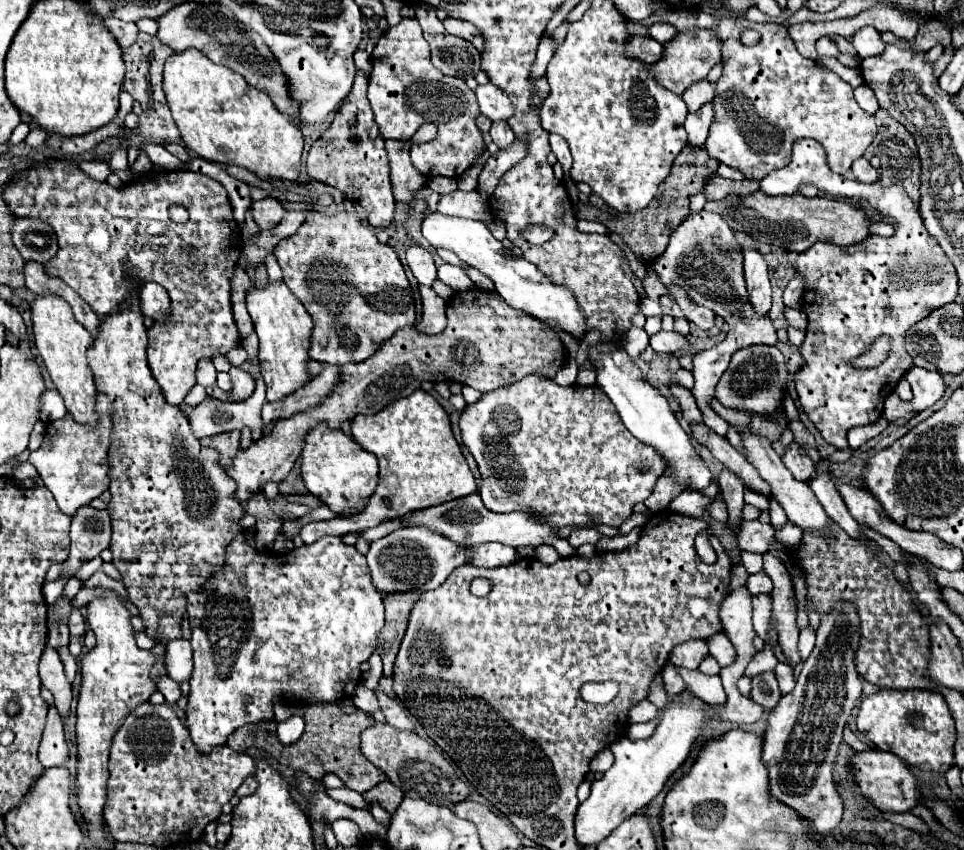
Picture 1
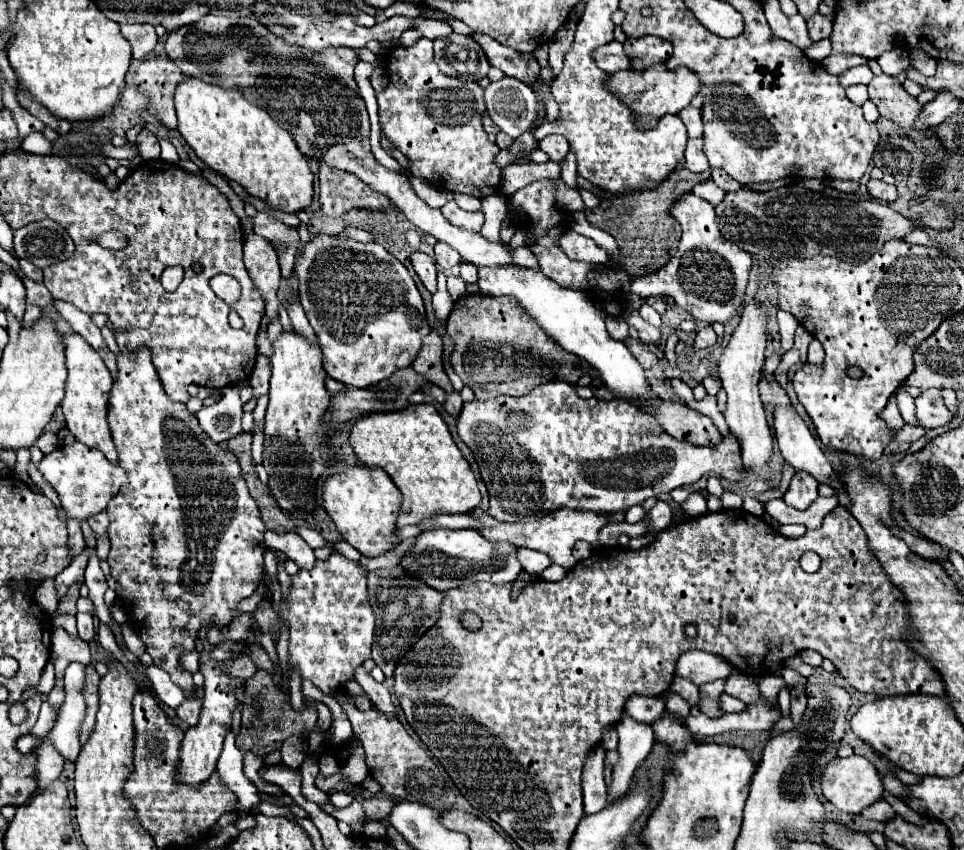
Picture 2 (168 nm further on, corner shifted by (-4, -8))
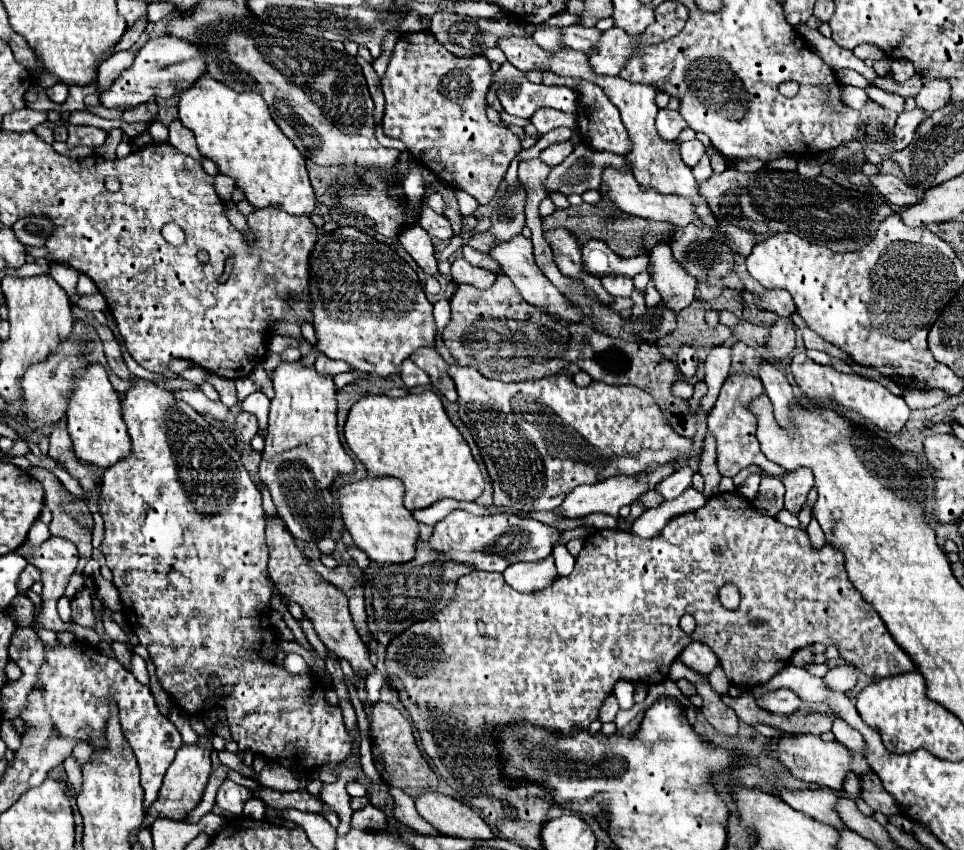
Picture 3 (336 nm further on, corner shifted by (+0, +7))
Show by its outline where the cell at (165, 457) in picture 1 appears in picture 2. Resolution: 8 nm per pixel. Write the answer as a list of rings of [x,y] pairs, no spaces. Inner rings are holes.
[[[137,347],[135,351],[119,351],[117,353],[117,377],[113,381],[113,387],[109,391],[109,413],[107,413],[107,421],[109,421],[109,429],[111,429],[111,435],[113,435],[113,443],[117,447],[117,453],[119,453],[119,465],[127,471],[127,481],[123,483],[121,491],[117,497],[113,497],[107,505],[107,515],[109,515],[109,539],[111,539],[111,553],[109,553],[109,567],[111,567],[111,577],[115,581],[119,581],[121,585],[121,597],[123,597],[123,607],[125,611],[129,613],[129,617],[135,623],[135,629],[139,633],[139,637],[143,639],[143,643],[147,645],[147,653],[153,657],[153,663],[161,669],[165,669],[171,679],[181,685],[185,691],[187,691],[187,697],[193,697],[193,679],[189,673],[185,673],[181,667],[179,667],[179,657],[183,653],[189,653],[195,649],[195,637],[197,637],[197,631],[205,625],[205,623],[213,623],[213,625],[219,625],[219,627],[227,627],[231,623],[231,619],[235,615],[239,615],[235,611],[235,605],[249,597],[259,581],[261,581],[261,565],[263,565],[263,553],[265,553],[265,545],[263,545],[263,533],[265,533],[265,523],[261,521],[261,515],[259,515],[259,507],[257,503],[253,501],[253,497],[249,495],[247,491],[247,485],[245,485],[245,479],[241,475],[241,469],[239,469],[239,461],[233,453],[227,453],[223,451],[217,443],[213,443],[205,431],[201,431],[197,419],[193,413],[187,411],[185,405],[181,403],[175,403],[171,401],[163,387],[161,387],[161,381],[157,379],[157,371],[151,363],[151,351],[145,349],[145,347]]]

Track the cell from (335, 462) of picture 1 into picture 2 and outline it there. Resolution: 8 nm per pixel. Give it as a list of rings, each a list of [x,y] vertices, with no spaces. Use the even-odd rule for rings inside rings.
[[[355,463],[347,465],[345,473],[329,475],[323,481],[323,507],[327,515],[335,521],[341,537],[367,557],[375,557],[393,549],[399,503],[399,489],[395,487],[395,483],[391,483],[389,475],[379,467]]]

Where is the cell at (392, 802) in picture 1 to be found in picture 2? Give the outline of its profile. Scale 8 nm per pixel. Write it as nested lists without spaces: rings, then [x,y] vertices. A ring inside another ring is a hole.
[[[369,797],[369,799],[363,799],[363,807],[369,819],[387,819],[395,803],[391,797]]]

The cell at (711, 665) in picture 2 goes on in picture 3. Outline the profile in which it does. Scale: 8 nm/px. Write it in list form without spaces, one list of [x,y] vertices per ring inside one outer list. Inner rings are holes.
[[[691,642],[679,656],[683,660],[685,666],[693,668],[695,672],[699,674],[709,674],[715,666],[719,666],[719,660],[717,656],[713,654],[713,650],[705,644],[699,644],[699,642]]]

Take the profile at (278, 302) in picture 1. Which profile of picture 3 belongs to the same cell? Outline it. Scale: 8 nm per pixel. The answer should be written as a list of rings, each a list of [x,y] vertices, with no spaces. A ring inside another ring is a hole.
[[[299,360],[297,362],[281,362],[277,370],[273,372],[273,388],[275,388],[275,398],[271,402],[269,410],[269,428],[265,436],[265,448],[263,448],[263,458],[259,466],[259,478],[267,484],[273,504],[277,508],[277,514],[283,518],[287,524],[289,532],[303,542],[317,542],[323,536],[327,536],[333,512],[327,512],[333,508],[333,492],[331,486],[333,482],[341,476],[347,474],[351,476],[355,472],[355,464],[351,456],[343,450],[337,434],[337,400],[335,400],[335,384],[331,376],[319,376],[317,370],[305,368]]]

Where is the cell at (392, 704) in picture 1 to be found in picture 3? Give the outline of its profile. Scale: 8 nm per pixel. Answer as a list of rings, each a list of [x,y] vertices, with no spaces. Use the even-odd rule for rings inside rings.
[[[277,516],[267,518],[267,546],[271,552],[269,576],[275,584],[275,588],[279,590],[279,594],[297,602],[303,608],[305,616],[313,622],[317,636],[329,650],[333,650],[339,658],[347,658],[355,670],[363,670],[365,674],[369,674],[373,670],[373,666],[369,662],[369,652],[365,650],[365,644],[361,642],[357,628],[351,620],[351,614],[347,608],[347,596],[341,590],[337,590],[333,584],[323,580],[309,566],[307,556],[297,548],[295,538],[289,534],[283,520]]]

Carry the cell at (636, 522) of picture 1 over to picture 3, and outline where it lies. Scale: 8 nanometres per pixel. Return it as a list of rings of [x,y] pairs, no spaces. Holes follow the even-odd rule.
[[[683,466],[679,468],[677,472],[673,472],[669,478],[665,478],[659,486],[657,486],[657,492],[663,494],[665,500],[673,500],[677,498],[683,490],[687,490],[691,486],[691,476],[695,472],[689,468],[689,466]]]

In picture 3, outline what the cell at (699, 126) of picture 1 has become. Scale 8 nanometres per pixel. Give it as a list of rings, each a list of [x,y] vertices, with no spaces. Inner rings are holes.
[[[691,140],[691,142],[683,142],[683,144],[681,144],[683,162],[685,162],[689,168],[693,168],[703,154],[705,154],[705,146],[703,146],[699,140]]]

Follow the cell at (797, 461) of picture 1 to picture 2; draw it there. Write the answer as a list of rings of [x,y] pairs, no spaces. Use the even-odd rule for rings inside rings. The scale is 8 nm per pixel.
[[[797,471],[791,479],[787,493],[783,495],[783,501],[795,509],[807,509],[815,499],[817,499],[817,481],[809,473]]]

